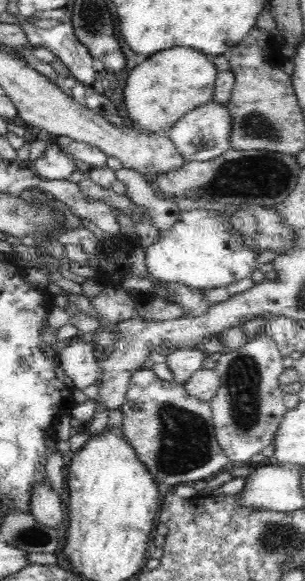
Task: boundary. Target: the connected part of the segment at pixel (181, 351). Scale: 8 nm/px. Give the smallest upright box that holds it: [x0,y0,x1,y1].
[166,346,208,385]

